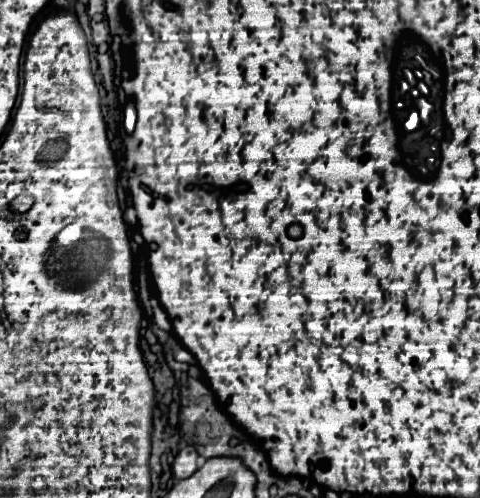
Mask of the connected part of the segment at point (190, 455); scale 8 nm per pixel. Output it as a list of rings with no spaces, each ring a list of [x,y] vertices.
[[[185,446],[179,450],[179,454],[173,460],[173,476],[177,480],[189,478],[197,470],[197,452],[193,446]]]

